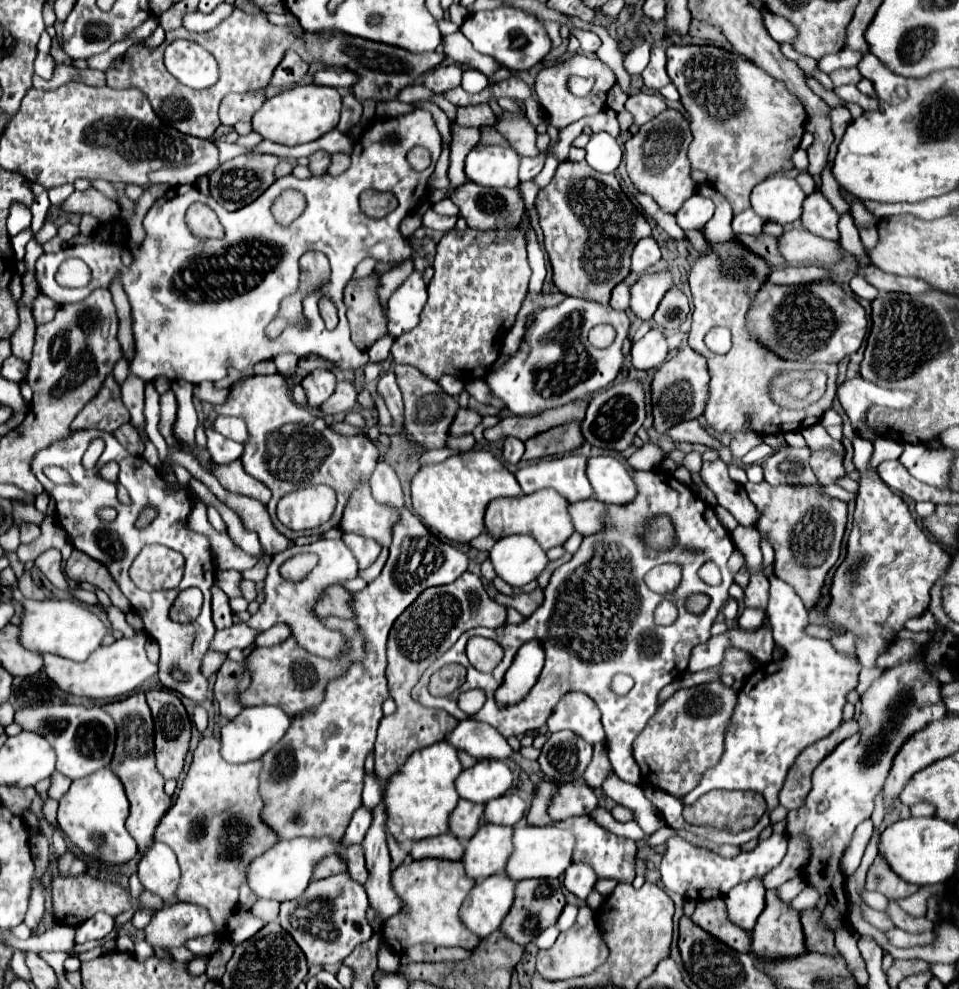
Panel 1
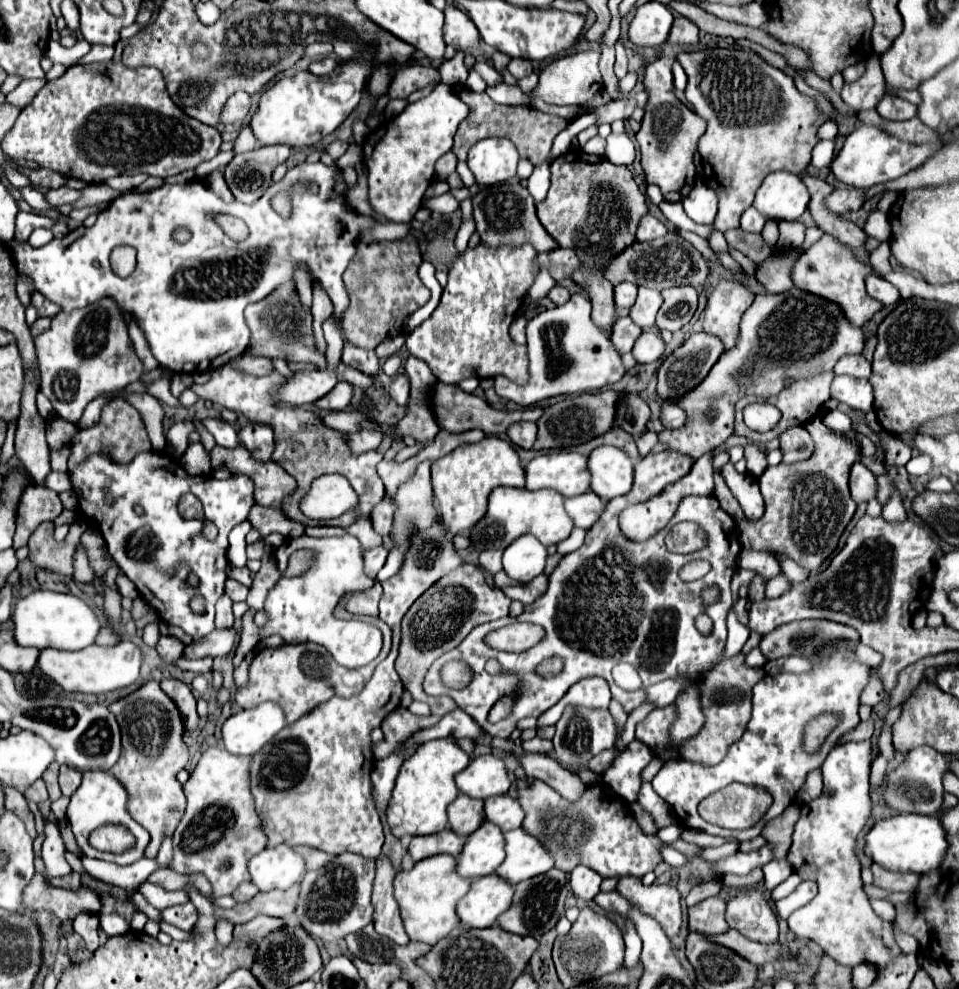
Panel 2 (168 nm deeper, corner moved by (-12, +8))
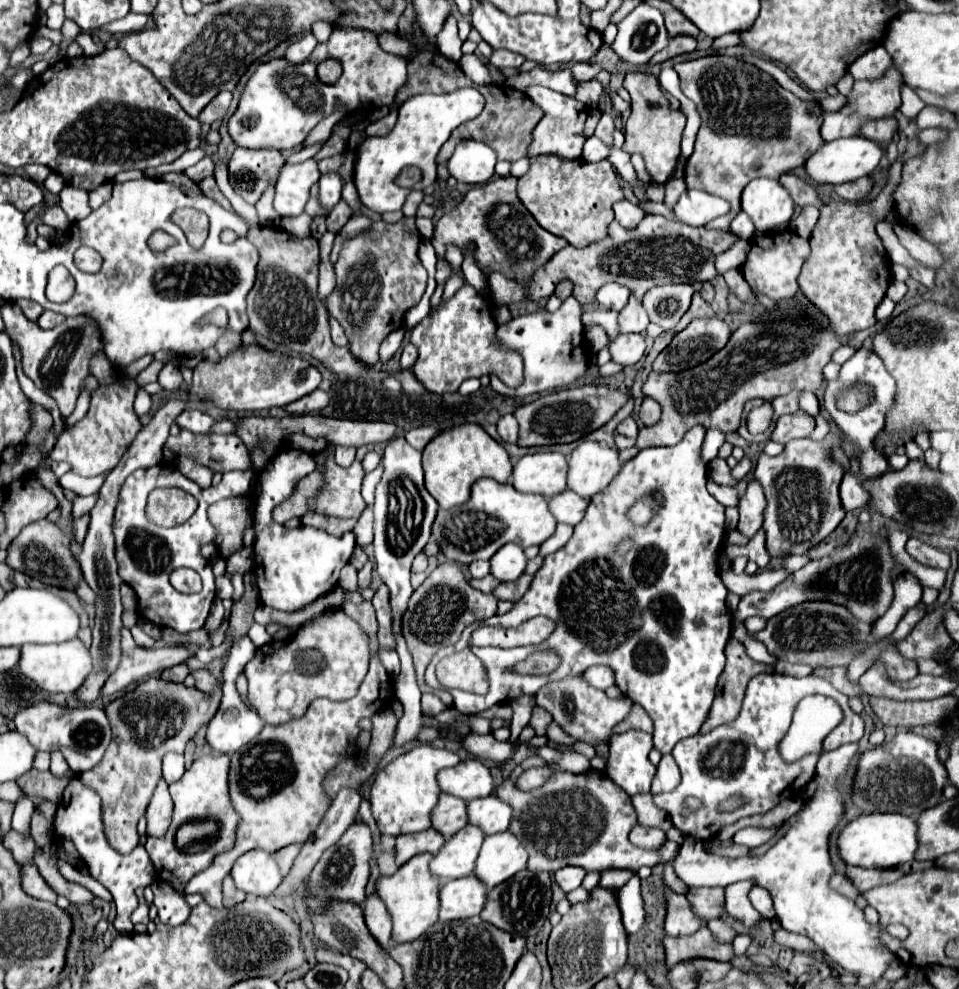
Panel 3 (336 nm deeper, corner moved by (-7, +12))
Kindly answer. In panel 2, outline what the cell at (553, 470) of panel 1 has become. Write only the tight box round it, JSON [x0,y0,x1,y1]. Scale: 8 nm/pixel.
[525,453,589,497]

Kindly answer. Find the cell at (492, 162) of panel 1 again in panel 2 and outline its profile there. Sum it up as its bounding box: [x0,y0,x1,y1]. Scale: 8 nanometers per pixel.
[467,137,519,185]

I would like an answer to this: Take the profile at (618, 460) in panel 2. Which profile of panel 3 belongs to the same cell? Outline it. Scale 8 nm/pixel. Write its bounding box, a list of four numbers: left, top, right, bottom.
[568,441,620,499]

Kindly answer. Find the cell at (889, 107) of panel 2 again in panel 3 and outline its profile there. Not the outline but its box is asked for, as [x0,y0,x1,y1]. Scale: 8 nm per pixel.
[900,85,924,119]

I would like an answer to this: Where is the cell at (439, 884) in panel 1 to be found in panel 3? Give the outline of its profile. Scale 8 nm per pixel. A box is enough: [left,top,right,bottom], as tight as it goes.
[376,855,440,943]

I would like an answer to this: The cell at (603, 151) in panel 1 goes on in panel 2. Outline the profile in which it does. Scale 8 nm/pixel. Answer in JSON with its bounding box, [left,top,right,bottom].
[605,133,635,165]

